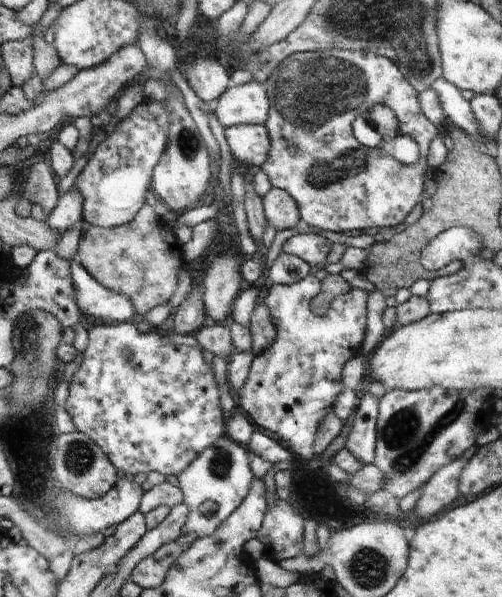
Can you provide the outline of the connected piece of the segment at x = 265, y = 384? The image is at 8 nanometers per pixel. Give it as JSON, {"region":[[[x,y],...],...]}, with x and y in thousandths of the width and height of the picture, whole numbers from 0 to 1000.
{"region":[[[624,459],[582,477],[544,476],[528,497],[526,511],[536,518],[552,563],[544,578],[502,603],[492,640],[468,663],[474,685],[504,712],[548,725],[560,742],[586,762],[594,777],[625,767],[625,747],[633,710],[663,687],[663,675],[683,655],[683,611],[709,598],[707,588],[719,586],[727,568],[727,528],[735,494],[719,484],[701,482],[693,491],[667,497],[641,531],[629,531],[618,518],[618,504],[641,487],[641,474]]]}

